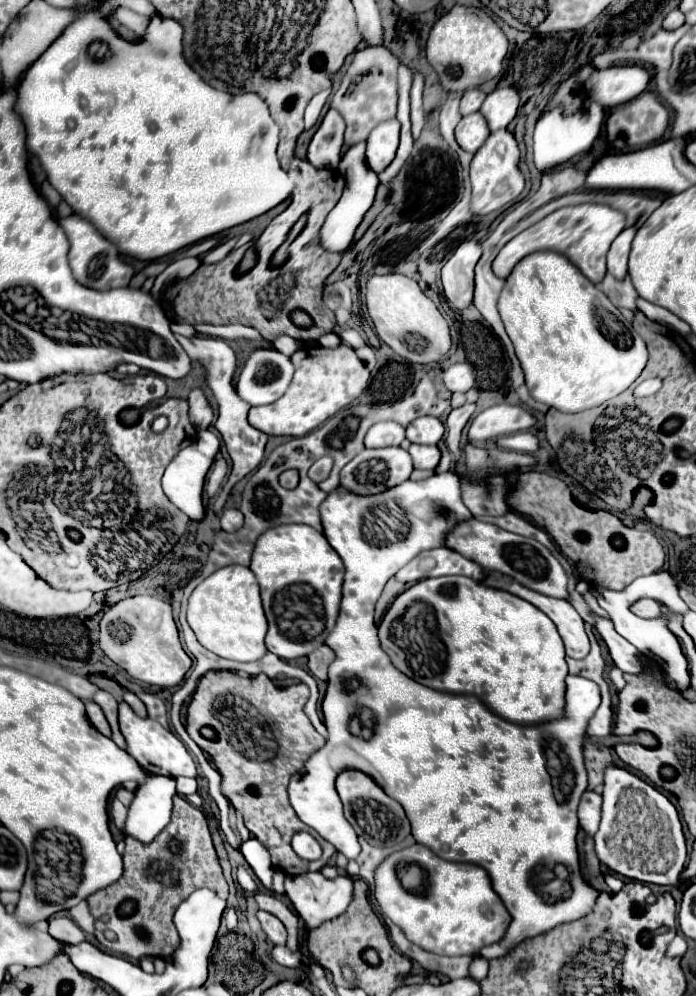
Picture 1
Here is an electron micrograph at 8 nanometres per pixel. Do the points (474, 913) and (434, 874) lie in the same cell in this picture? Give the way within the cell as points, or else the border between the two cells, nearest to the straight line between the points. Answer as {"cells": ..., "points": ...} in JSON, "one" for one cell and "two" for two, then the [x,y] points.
{"cells":"one","points":[[449,912]]}

